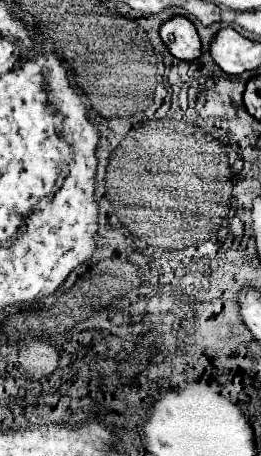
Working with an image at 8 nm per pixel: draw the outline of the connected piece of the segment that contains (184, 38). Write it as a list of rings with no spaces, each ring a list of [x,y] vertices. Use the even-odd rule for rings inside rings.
[[[174,16],[160,26],[160,38],[168,50],[180,60],[196,60],[200,56],[200,38],[194,24],[184,16]]]

